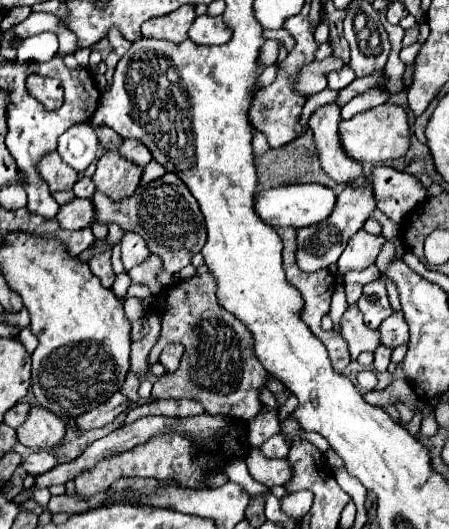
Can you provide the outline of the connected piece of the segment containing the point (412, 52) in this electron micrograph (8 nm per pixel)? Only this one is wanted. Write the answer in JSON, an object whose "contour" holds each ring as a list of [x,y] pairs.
{"contour":[[[418,42],[413,43],[409,46],[404,46],[399,53],[399,58],[403,61],[405,65],[413,64],[421,46],[422,44]]]}

